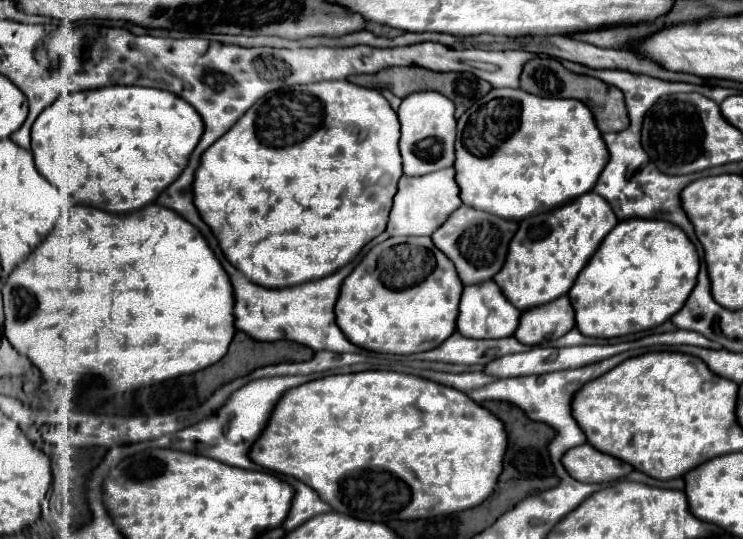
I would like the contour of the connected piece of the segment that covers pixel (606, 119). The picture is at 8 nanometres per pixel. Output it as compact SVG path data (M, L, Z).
M535 57L535 59L527 61L523 65L523 71L521 71L521 85L519 87L523 91L539 95L539 97L573 97L573 99L579 99L583 103L589 103L589 109L593 111L597 125L601 127L603 133L623 131L629 125L629 115L625 109L623 93L617 87L607 85L605 81L599 81L599 79L589 77L589 75L571 73L555 57Z

